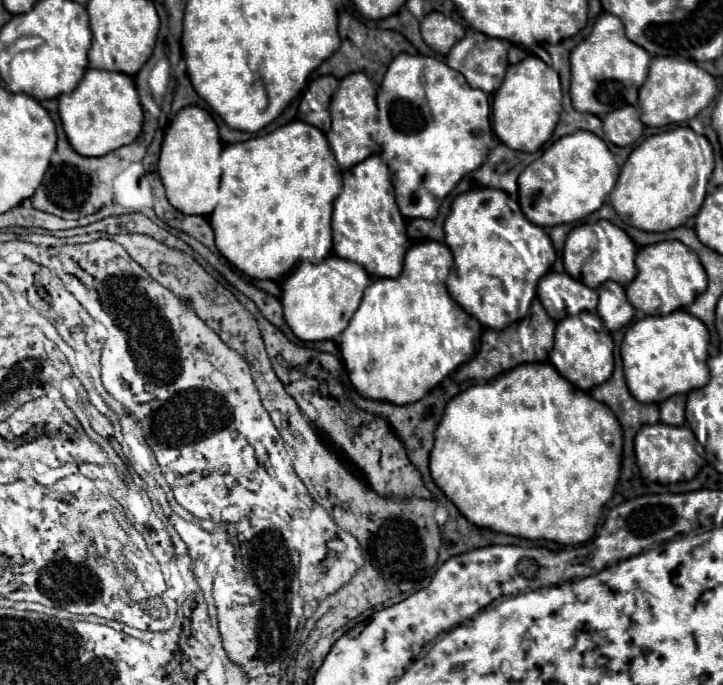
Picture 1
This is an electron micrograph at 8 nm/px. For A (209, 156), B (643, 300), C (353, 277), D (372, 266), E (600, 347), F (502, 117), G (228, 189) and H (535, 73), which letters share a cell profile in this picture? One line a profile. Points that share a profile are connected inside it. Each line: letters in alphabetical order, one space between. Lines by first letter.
A
B
C
D
E
F H
G

